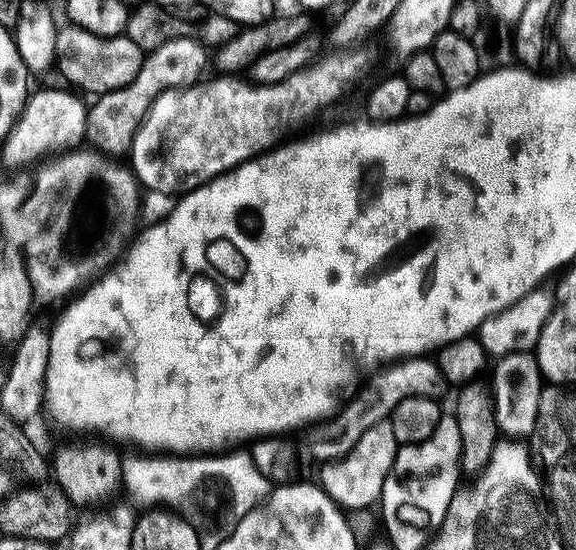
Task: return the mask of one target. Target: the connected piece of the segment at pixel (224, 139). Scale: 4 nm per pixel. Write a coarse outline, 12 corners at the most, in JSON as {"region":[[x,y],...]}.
{"region":[[363,48],[282,83],[168,89],[131,172],[183,195],[344,97]]}

